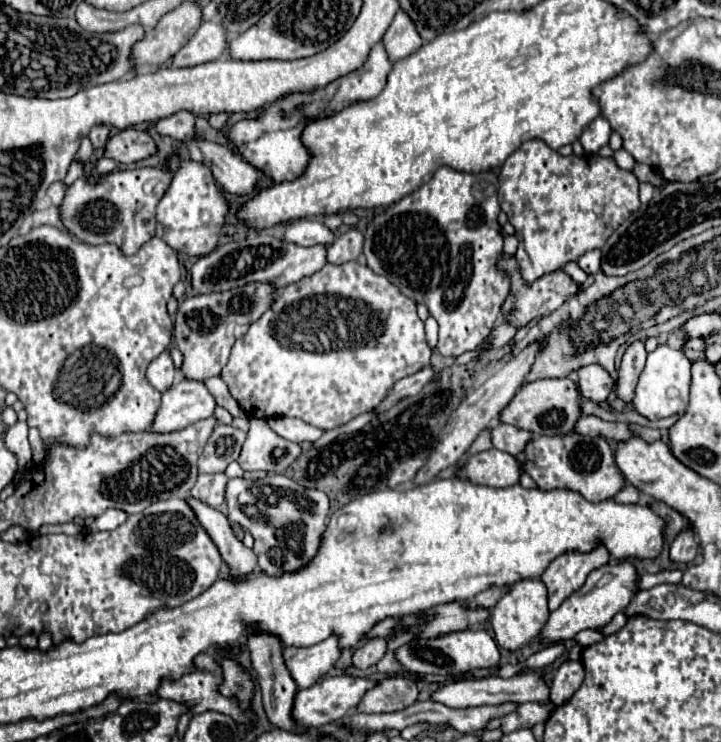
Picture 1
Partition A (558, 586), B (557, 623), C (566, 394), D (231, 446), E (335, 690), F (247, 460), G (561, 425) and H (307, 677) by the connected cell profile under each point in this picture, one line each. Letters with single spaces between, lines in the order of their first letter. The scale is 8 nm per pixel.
A
B
C G
D
E
F
H

